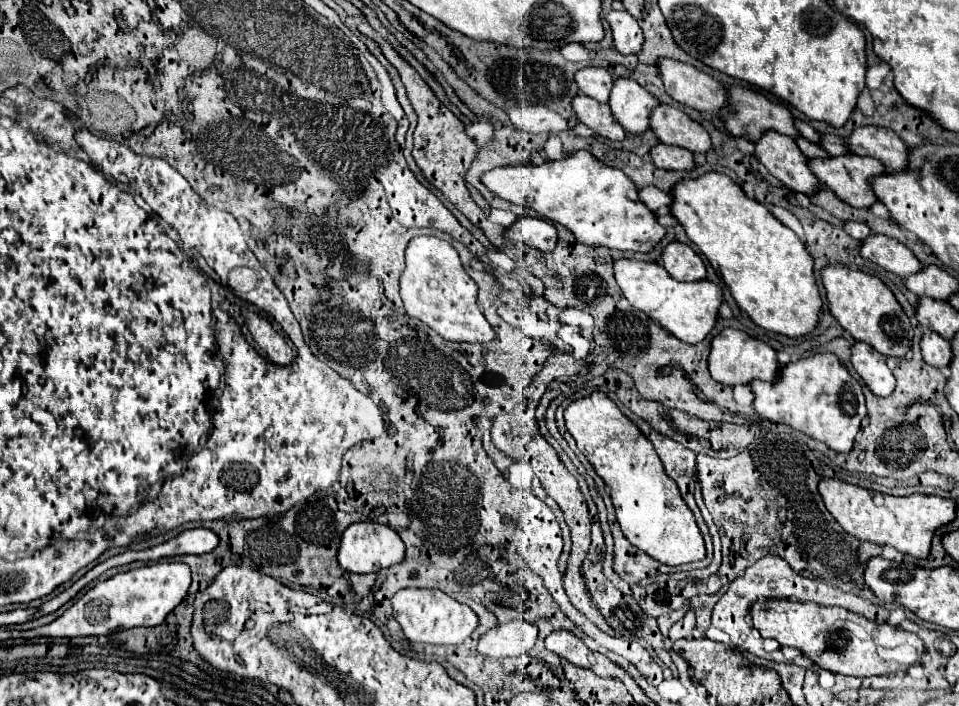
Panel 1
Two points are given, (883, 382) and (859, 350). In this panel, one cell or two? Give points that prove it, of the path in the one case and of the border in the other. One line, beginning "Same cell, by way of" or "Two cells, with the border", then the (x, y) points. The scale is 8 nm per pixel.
Same cell, by way of (879, 384), (876, 374)

